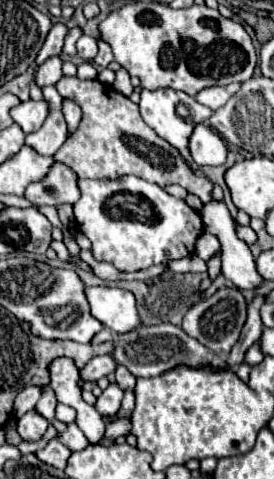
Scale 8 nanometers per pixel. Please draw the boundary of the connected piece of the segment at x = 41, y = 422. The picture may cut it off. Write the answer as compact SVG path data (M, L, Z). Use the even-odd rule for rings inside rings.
M35 408L19 418L19 434L23 440L39 440L45 434L47 426L49 422Z

